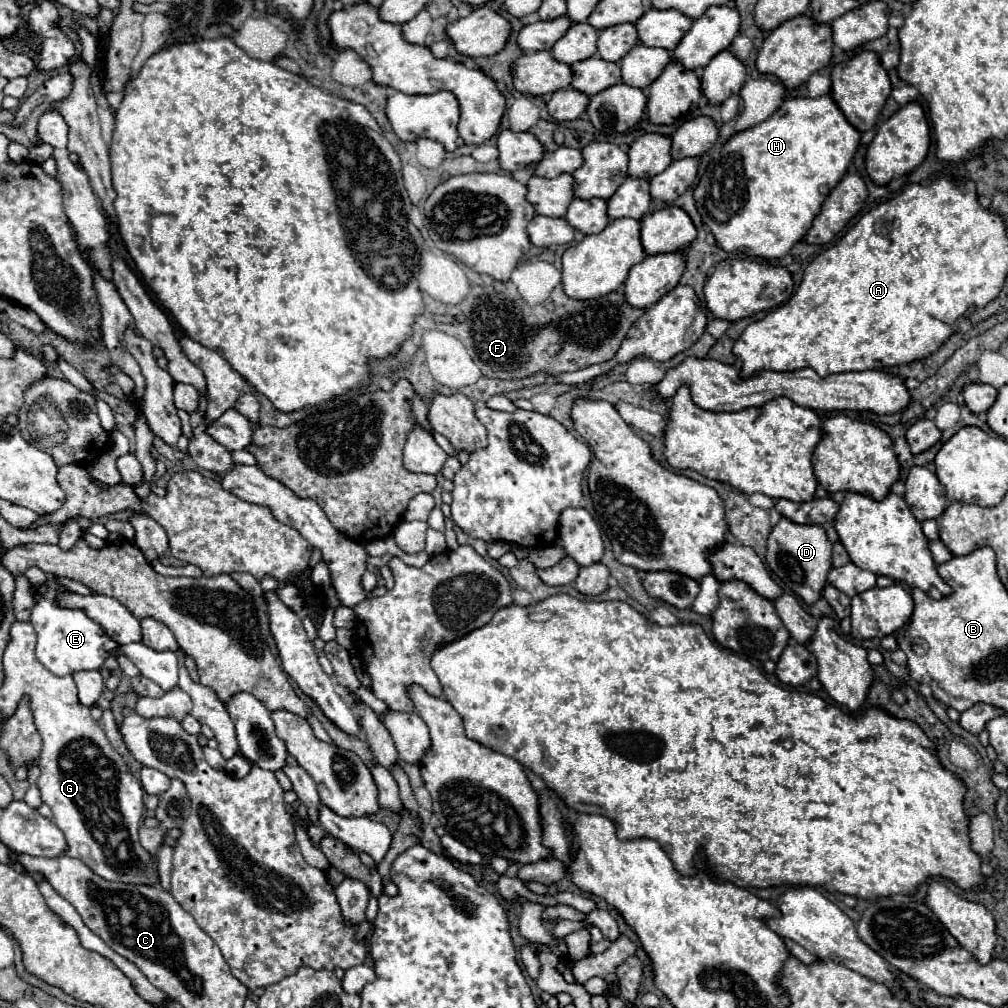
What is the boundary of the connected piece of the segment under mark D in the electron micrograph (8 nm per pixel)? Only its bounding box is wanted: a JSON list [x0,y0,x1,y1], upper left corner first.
[767,518,831,606]

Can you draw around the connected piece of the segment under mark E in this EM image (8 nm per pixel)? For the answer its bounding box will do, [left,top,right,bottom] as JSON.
[31,580,119,676]

